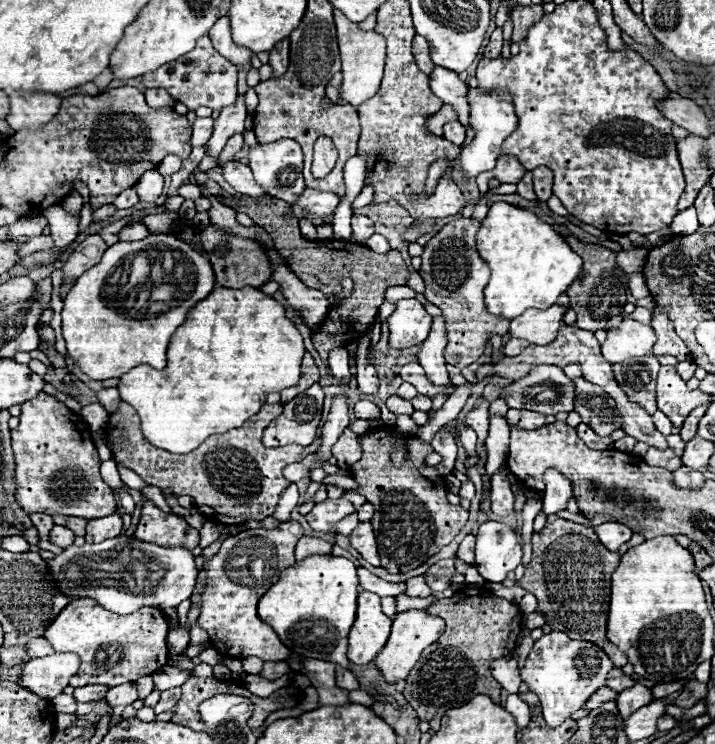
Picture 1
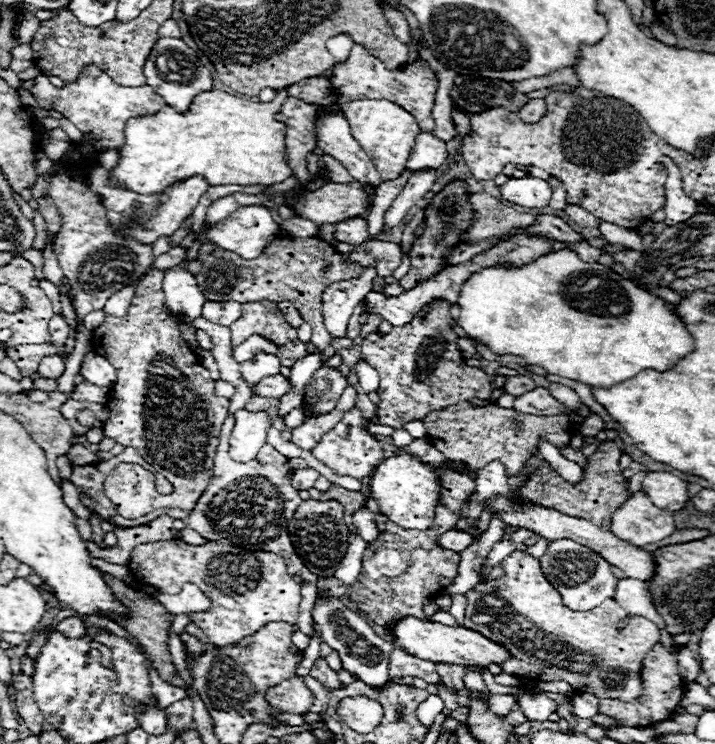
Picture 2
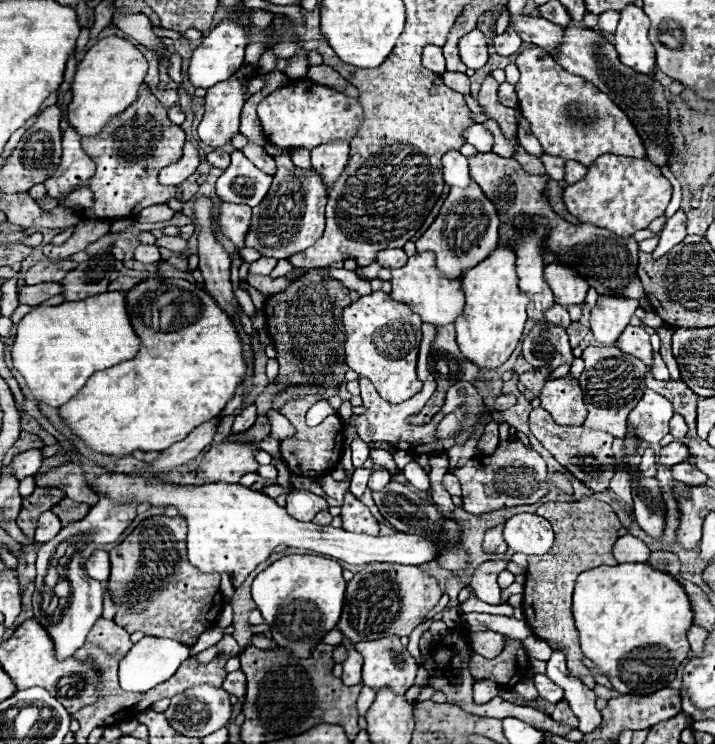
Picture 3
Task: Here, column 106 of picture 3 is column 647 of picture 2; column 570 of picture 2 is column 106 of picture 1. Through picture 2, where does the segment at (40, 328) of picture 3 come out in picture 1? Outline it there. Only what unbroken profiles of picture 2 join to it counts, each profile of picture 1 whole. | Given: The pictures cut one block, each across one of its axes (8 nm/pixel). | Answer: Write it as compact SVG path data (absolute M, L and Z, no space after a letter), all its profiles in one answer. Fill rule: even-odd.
M152 234L152 238L140 240L140 242L118 242L116 246L110 246L102 260L92 266L90 270L86 270L76 284L72 286L72 290L68 292L68 296L64 298L64 310L62 310L62 336L66 340L66 348L68 348L68 356L76 362L76 366L90 378L90 380L108 380L108 378L120 378L122 374L126 374L130 368L140 366L140 364L150 364L156 370L162 370L166 366L166 348L168 348L168 340L174 334L174 330L186 320L186 312L200 300L204 300L210 292L214 290L214 272L210 262L198 254L194 248L190 248L186 242L176 240L174 236L166 236L166 234ZM154 244L166 244L172 250L178 250L178 254L182 256L182 264L184 270L188 268L190 274L190 262L194 272L190 276L194 276L194 290L190 294L188 300L182 300L180 306L158 314L156 318L150 320L128 320L122 318L114 308L108 308L106 302L102 300L102 288L112 280L112 272L116 272L120 268L120 264L140 252L140 250L148 250Z

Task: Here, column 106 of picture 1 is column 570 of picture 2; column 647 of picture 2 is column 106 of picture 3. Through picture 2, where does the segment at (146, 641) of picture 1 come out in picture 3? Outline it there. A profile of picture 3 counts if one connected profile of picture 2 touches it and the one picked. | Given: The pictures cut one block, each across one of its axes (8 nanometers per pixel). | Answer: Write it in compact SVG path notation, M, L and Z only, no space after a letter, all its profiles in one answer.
M106 618L96 620L86 642L102 648L108 656L112 656L116 660L122 660L124 654L128 654L128 650L132 648L130 634L124 628L120 628L118 624L114 624L114 620L106 620Z

